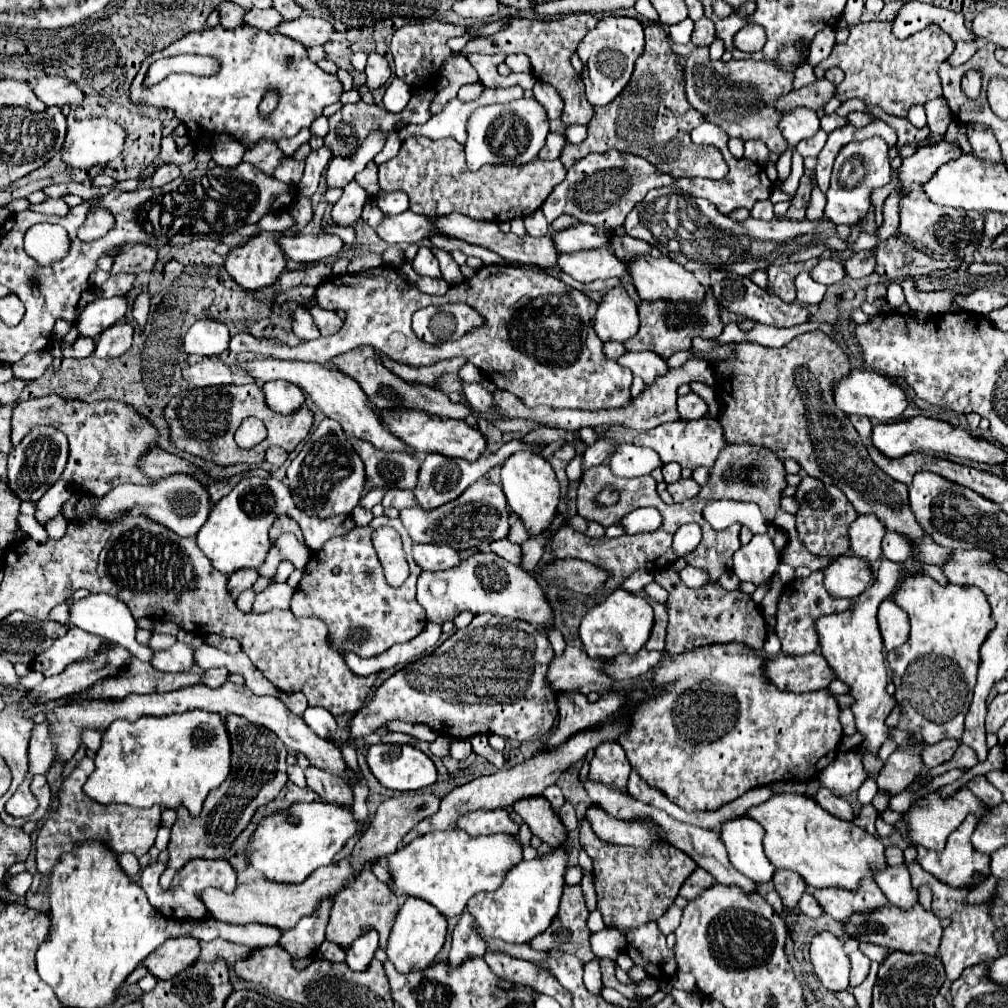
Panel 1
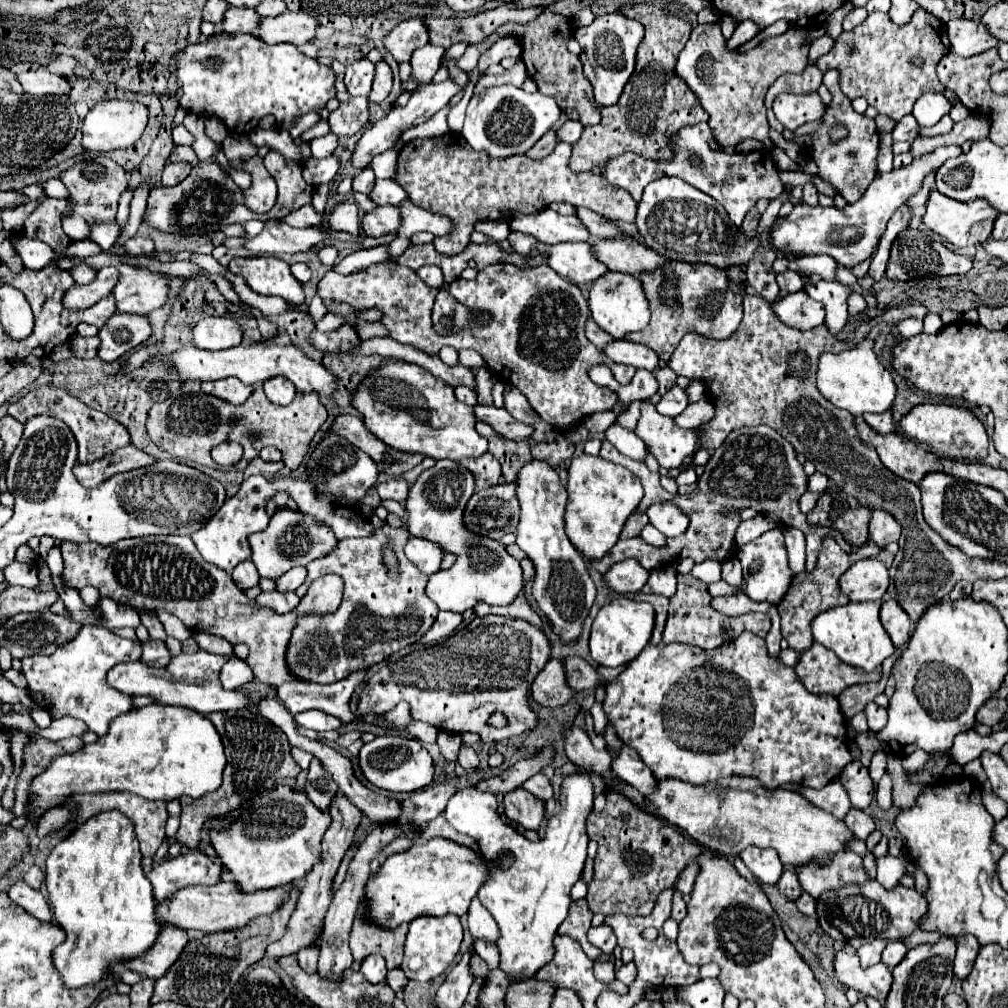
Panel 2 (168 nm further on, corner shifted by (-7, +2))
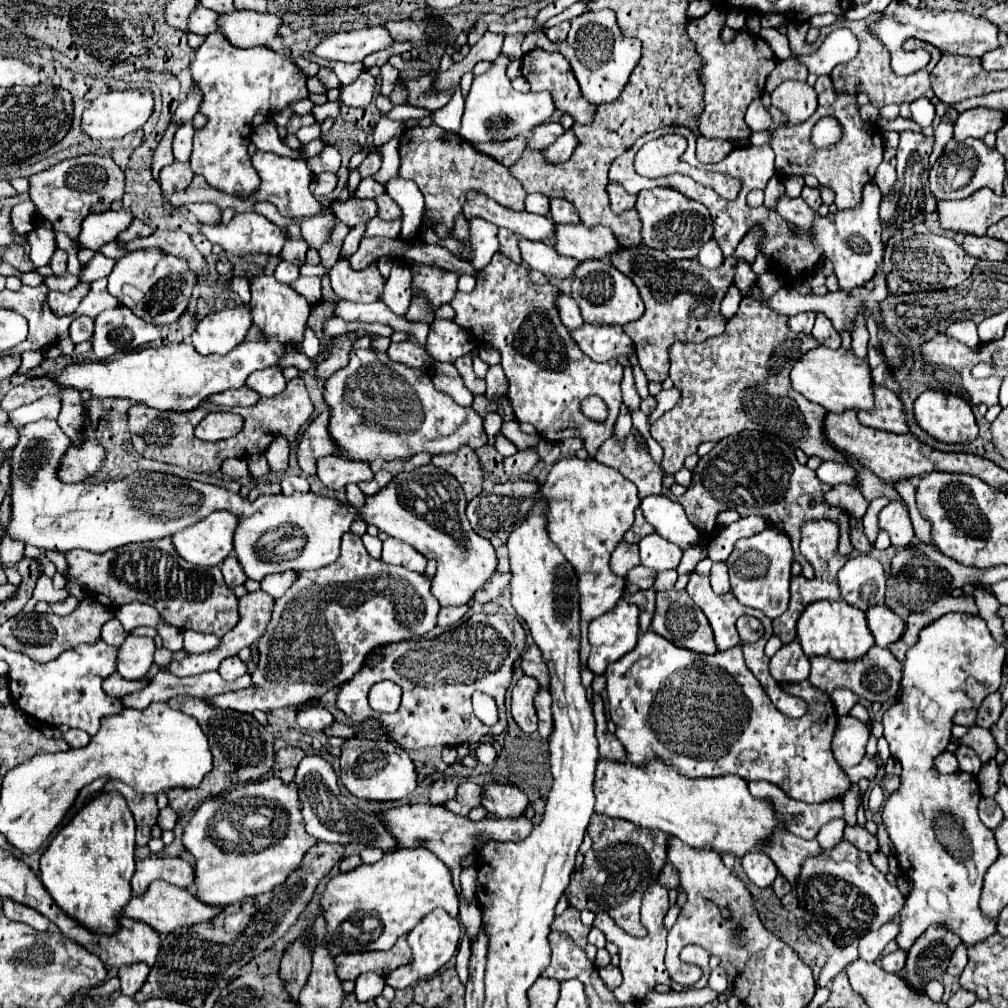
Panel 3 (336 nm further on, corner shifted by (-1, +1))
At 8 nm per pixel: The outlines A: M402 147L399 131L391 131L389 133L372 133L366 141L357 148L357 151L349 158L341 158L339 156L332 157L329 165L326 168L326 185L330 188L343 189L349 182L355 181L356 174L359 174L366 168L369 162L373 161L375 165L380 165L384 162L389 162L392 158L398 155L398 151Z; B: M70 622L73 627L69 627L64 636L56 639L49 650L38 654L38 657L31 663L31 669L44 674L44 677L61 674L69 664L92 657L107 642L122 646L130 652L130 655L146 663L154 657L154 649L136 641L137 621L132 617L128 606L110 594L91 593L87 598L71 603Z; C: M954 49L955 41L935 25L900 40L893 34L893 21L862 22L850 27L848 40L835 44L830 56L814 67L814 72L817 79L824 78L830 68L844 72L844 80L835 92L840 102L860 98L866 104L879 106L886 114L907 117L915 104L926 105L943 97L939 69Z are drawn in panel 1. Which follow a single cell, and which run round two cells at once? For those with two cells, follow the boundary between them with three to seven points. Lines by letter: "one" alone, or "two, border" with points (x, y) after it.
A: two, border (387, 133), (382, 147), (373, 156), (373, 160)
B: two, border (73, 626), (75, 625), (89, 633), (104, 637), (108, 641)
C: one

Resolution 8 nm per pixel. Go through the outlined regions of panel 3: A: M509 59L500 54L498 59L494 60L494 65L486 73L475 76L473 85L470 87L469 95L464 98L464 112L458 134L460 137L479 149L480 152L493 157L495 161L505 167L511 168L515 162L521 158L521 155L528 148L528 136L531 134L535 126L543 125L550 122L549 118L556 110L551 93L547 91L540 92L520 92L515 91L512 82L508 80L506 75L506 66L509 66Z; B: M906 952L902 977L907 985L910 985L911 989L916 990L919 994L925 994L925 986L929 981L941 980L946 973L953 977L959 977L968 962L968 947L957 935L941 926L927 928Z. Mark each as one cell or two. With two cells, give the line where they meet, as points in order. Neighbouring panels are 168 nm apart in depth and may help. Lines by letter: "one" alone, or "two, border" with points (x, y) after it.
A: two, border (527, 136), (519, 134), (507, 140), (477, 142), (474, 144)
B: two, border (961, 943), (950, 955), (947, 962), (947, 972)

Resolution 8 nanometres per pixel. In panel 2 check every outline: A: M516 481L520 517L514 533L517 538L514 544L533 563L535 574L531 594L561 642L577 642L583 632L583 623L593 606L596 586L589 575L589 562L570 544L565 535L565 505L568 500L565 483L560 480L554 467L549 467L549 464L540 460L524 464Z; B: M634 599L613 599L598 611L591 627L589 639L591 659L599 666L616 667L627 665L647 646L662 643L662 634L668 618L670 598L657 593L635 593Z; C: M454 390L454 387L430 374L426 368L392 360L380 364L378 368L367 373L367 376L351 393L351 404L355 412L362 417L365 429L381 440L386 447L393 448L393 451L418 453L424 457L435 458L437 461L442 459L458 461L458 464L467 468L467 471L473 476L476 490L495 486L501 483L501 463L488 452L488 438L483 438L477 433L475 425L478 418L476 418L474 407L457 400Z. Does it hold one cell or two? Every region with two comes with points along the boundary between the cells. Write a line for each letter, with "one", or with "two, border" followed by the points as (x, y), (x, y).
A: one
B: two, border (634, 599), (646, 601), (653, 609), (653, 627), (649, 637), (650, 642)
C: two, border (487, 452), (477, 457), (465, 456), (458, 461)

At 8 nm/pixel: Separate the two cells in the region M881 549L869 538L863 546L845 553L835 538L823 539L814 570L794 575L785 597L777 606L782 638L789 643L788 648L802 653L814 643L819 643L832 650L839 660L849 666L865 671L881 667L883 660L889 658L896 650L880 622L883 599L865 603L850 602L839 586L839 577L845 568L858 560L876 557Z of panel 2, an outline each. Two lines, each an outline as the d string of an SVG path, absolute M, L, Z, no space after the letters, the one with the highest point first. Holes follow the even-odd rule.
M826 537L822 541L817 556L817 562L812 572L800 572L794 575L785 597L777 606L780 615L780 630L782 638L789 643L788 648L795 652L802 653L808 650L814 644L814 638L811 631L811 622L826 610L848 604L849 598L841 592L839 586L839 577L843 574L845 568L855 564L858 560L876 557L882 548L874 545L873 540L868 539L863 546L852 549L852 552L845 553L837 544L835 538Z
M883 599L865 603L849 602L820 612L811 622L814 643L819 643L832 652L845 664L865 671L873 671L882 665L896 650L893 642L880 622L880 607Z

